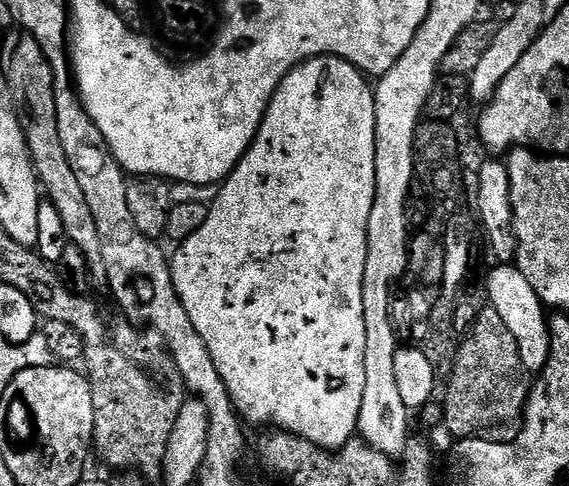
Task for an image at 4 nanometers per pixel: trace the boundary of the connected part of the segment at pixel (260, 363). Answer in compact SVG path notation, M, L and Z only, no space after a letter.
M312 56L296 66L277 86L255 140L238 166L218 185L214 200L210 201L205 226L188 240L182 241L170 257L173 286L185 306L185 314L193 322L201 342L209 346L209 358L217 366L217 374L225 382L238 415L248 425L271 424L276 429L291 432L316 444L318 448L338 450L356 435L361 414L361 394L365 394L365 258L369 214L375 197L375 93L367 85L368 77L339 56Z

